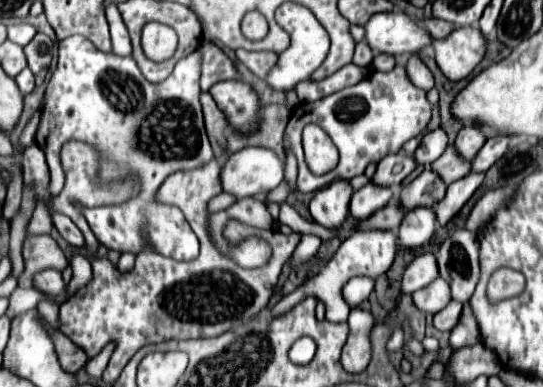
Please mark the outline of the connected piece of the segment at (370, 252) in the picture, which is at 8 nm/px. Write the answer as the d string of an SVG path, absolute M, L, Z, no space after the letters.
M354 231L346 241L342 241L342 245L338 247L338 251L332 255L332 259L326 263L326 267L312 279L308 279L304 285L300 285L296 291L292 291L290 295L286 295L280 303L274 305L272 313L286 313L290 311L300 299L304 299L306 295L314 295L318 297L324 307L326 307L326 321L330 323L344 323L348 319L348 309L344 309L344 299L342 299L342 287L348 279L356 277L356 275L370 275L372 279L376 279L378 275L386 273L396 257L398 251L398 235L392 231Z

